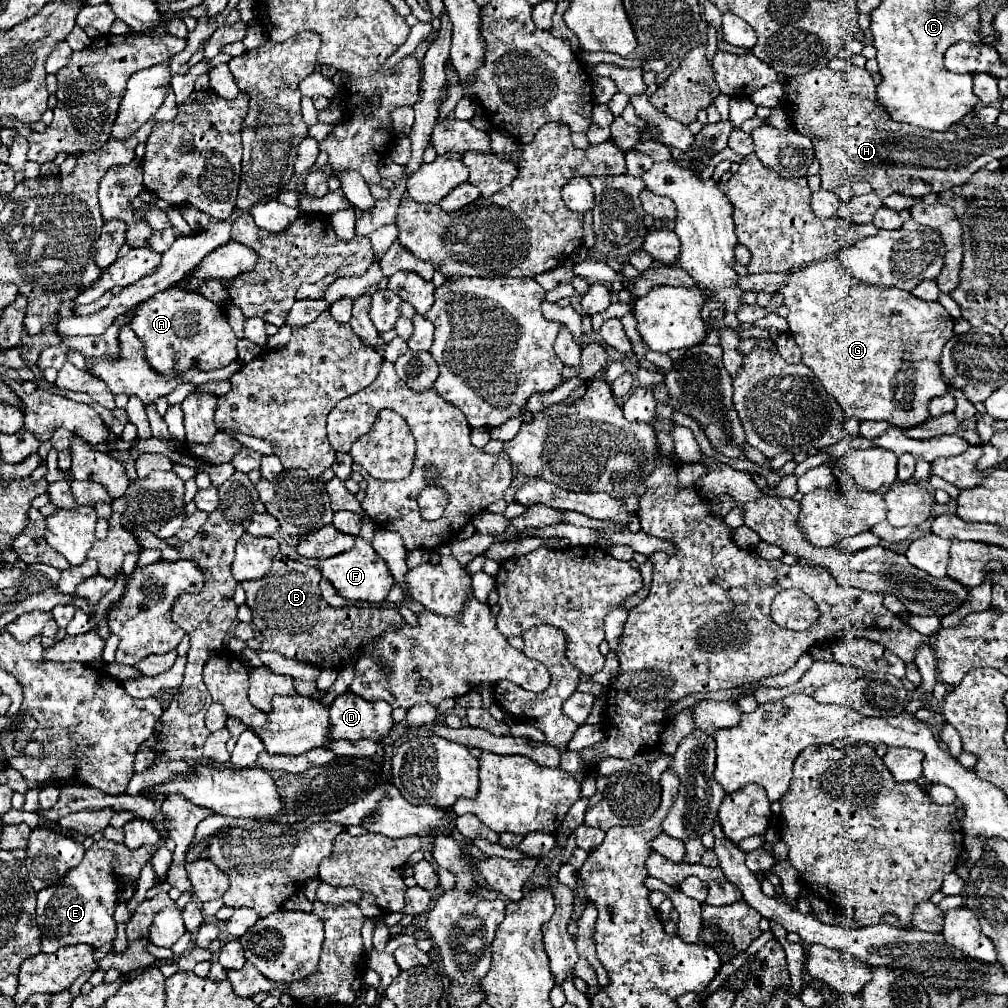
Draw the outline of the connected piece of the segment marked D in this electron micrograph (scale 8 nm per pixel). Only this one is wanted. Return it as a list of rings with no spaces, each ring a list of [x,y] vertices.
[[[347,691],[335,699],[329,711],[329,741],[373,739],[379,741],[393,727],[391,707],[383,701],[365,701]]]

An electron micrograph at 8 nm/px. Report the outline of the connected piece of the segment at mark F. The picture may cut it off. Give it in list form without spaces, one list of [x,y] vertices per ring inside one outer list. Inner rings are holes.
[[[361,537],[355,539],[355,545],[351,551],[345,551],[343,555],[335,555],[331,559],[323,559],[319,563],[321,563],[319,569],[321,569],[323,577],[327,577],[333,583],[333,587],[337,589],[337,593],[349,601],[383,603],[393,587],[393,577],[389,573],[387,563],[383,561],[383,557],[379,557],[375,553],[371,543]]]

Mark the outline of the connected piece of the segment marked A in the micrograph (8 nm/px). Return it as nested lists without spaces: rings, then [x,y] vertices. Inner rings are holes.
[[[177,285],[137,305],[131,329],[143,339],[151,367],[163,371],[163,375],[175,375],[175,371],[187,371],[187,367],[211,371],[237,359],[237,337],[223,309],[207,301],[201,293],[189,293]]]

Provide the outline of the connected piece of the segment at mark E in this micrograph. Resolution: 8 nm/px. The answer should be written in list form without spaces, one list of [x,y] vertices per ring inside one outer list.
[[[101,839],[91,845],[83,861],[73,867],[65,879],[37,893],[37,925],[41,929],[41,951],[55,953],[59,947],[87,943],[99,949],[111,943],[117,935],[117,923],[113,921],[113,911],[117,907],[117,885],[121,879],[139,879],[143,865],[151,861],[157,847],[127,849],[123,843],[113,843]]]

